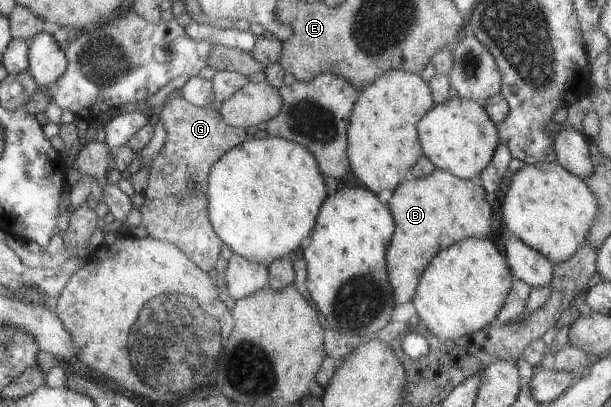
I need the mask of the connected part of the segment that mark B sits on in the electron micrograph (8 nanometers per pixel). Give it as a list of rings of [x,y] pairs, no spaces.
[[[435,169],[424,177],[408,177],[392,190],[386,207],[391,213],[394,231],[385,249],[385,270],[387,270],[386,279],[391,289],[393,308],[412,302],[419,277],[435,253],[458,240],[480,239],[486,236],[491,228],[493,215],[491,206],[485,201],[485,193],[486,191],[476,179],[460,179],[441,169]]]

